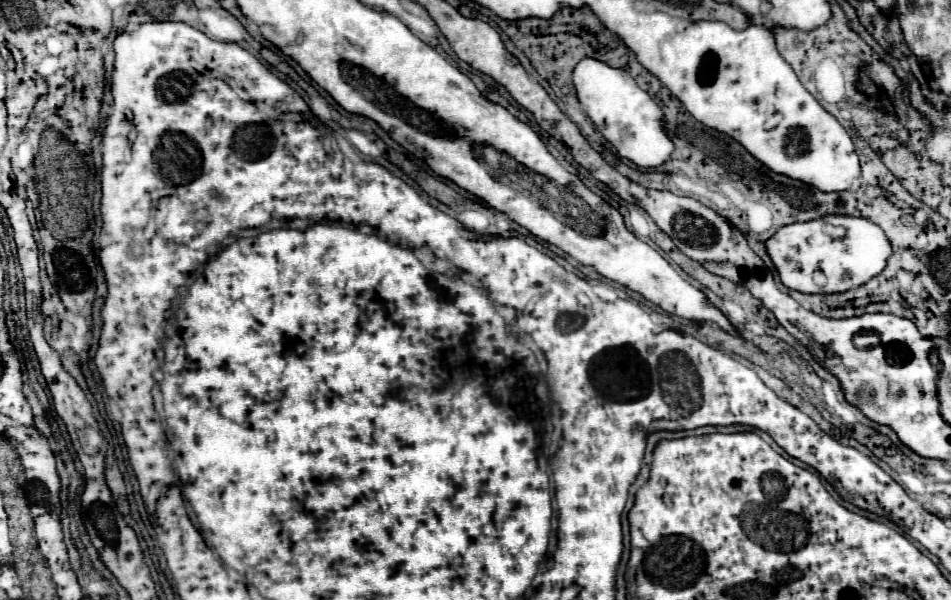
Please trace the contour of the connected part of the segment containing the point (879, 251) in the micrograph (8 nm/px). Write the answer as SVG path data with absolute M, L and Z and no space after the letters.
M827 215L822 219L780 227L776 235L768 239L766 247L782 283L800 293L840 293L860 287L882 273L892 255L892 245L876 223L848 215Z

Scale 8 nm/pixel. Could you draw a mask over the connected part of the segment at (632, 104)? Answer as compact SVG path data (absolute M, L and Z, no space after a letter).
M584 57L574 67L572 79L582 109L594 121L596 129L616 147L620 157L632 161L640 169L660 167L672 157L674 143L666 133L662 109L650 99L644 89L638 87L628 71L614 69L594 57Z

